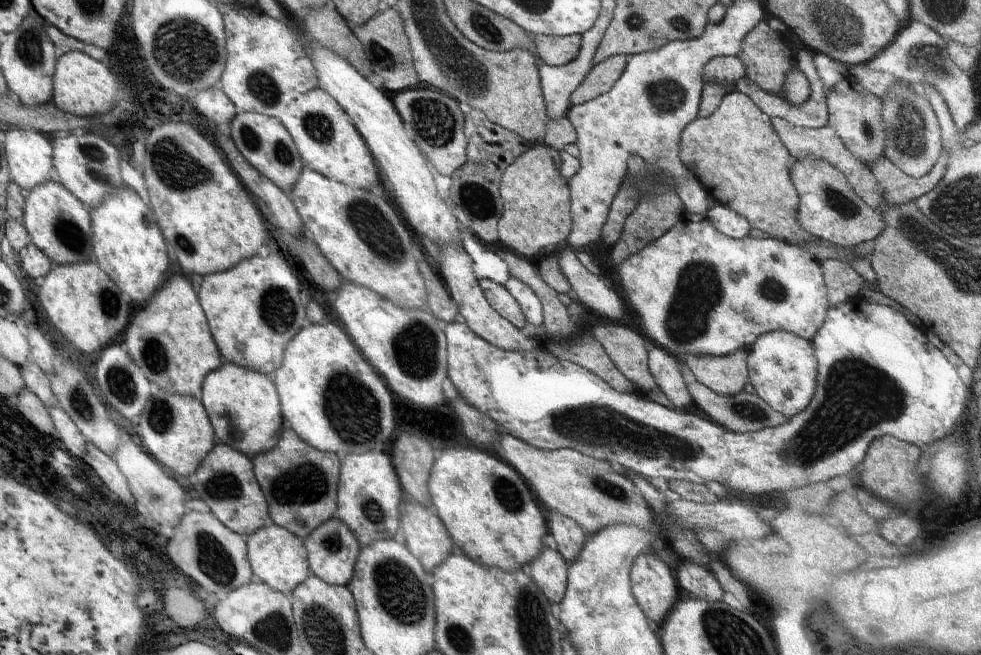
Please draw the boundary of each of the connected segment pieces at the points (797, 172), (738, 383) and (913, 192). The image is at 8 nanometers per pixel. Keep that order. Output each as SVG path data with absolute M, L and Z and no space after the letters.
M815 157L796 160L790 174L799 197L797 222L816 239L850 249L865 241L875 240L884 231L881 212L867 206L848 185L847 179L826 160Z
M740 349L726 356L684 356L686 366L700 384L720 396L732 396L744 391L749 382L748 349Z
M942 150L939 160L932 169L918 179L896 169L896 166L885 156L877 158L872 164L871 172L880 188L883 189L883 204L896 208L897 205L912 203L931 192L943 176L946 157L945 151Z

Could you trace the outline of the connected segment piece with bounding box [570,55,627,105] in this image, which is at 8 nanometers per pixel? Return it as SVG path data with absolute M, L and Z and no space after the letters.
M613 55L602 63L595 65L591 72L586 76L583 84L580 84L572 92L571 105L580 105L612 89L616 80L620 79L625 70L627 57L623 55Z

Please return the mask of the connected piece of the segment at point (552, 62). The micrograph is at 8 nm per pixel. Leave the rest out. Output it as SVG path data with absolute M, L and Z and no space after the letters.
M534 35L532 40L535 42L535 48L538 57L546 64L552 67L560 67L573 62L579 54L582 36L549 36Z

